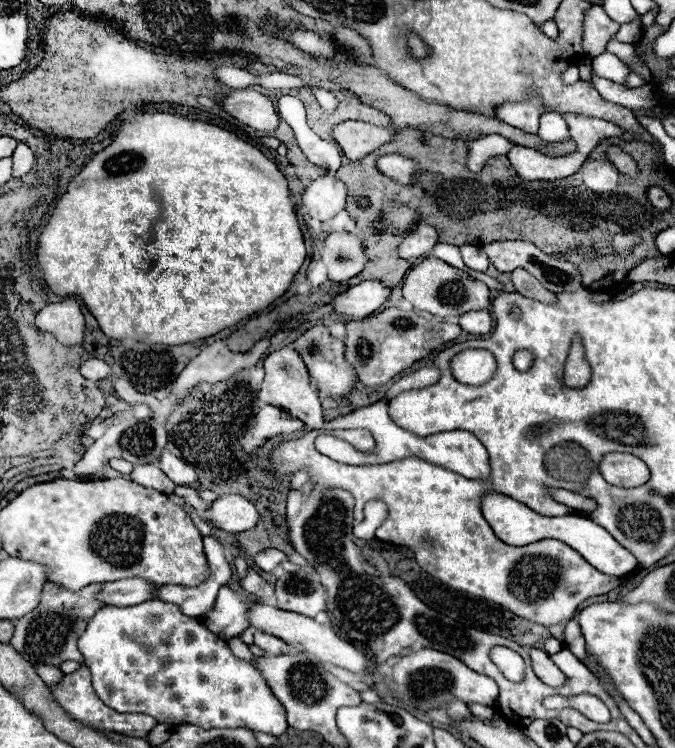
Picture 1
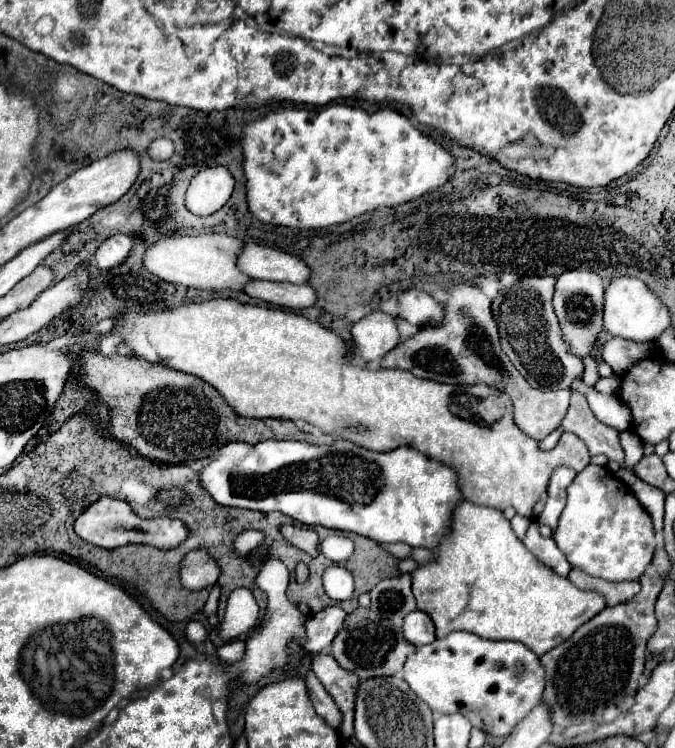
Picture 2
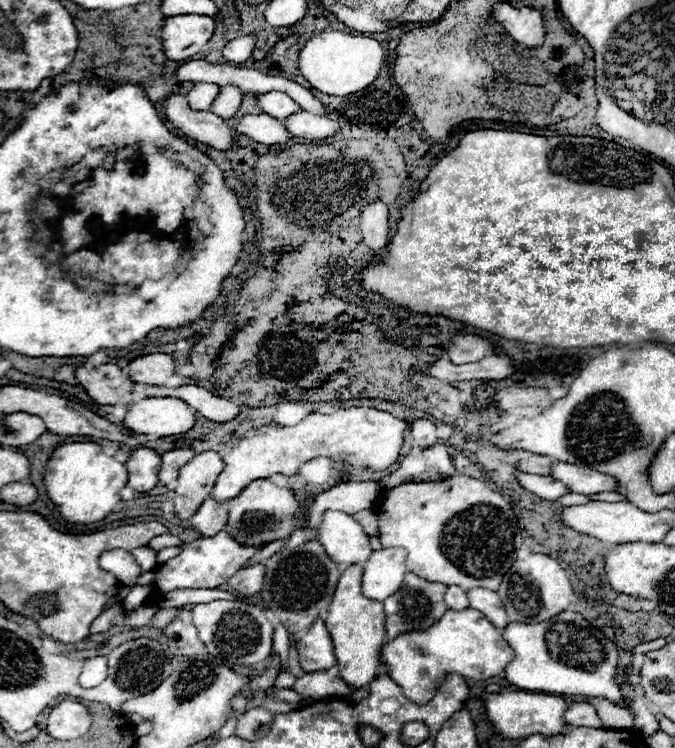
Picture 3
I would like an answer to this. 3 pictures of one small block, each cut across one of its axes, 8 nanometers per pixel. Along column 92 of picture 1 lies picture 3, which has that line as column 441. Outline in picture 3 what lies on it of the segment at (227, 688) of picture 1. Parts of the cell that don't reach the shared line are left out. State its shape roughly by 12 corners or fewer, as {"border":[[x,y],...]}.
{"border":[[472,608],[398,634],[380,670],[416,704],[444,674],[486,680],[514,652]]}

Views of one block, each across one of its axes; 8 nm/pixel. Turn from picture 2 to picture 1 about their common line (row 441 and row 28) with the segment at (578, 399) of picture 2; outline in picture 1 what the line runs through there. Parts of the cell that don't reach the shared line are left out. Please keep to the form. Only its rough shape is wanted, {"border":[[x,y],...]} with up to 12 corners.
{"border":[[602,6],[584,14],[582,50],[594,58],[606,50],[620,24]]}

